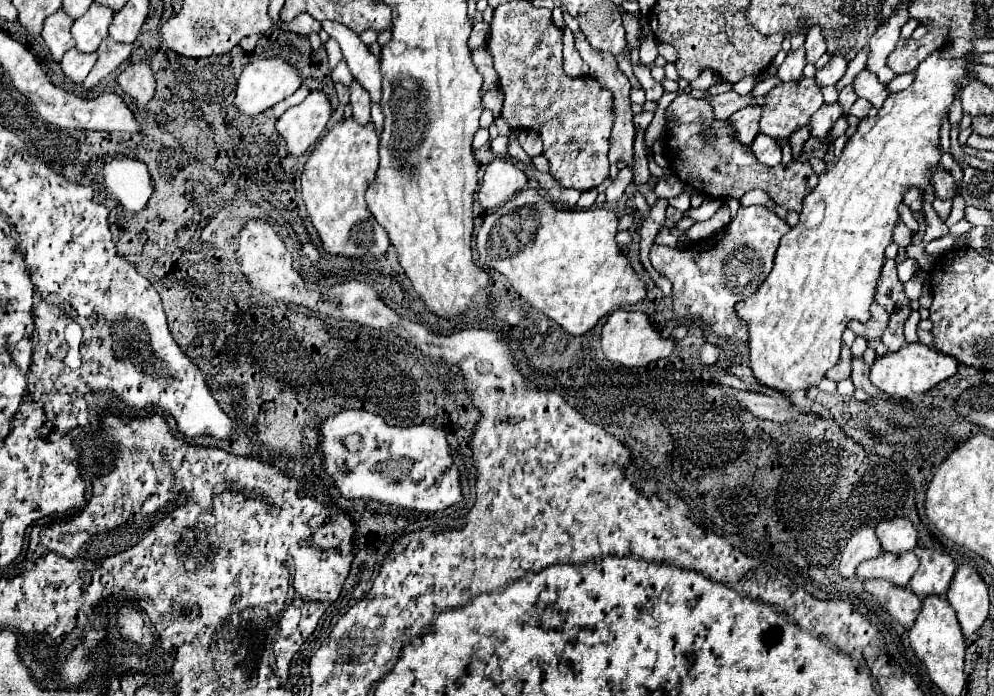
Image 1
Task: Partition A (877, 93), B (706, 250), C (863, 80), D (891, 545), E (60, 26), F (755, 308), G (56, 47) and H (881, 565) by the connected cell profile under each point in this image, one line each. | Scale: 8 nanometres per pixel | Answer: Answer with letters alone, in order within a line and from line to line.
A C
B
D
E G
F
H

